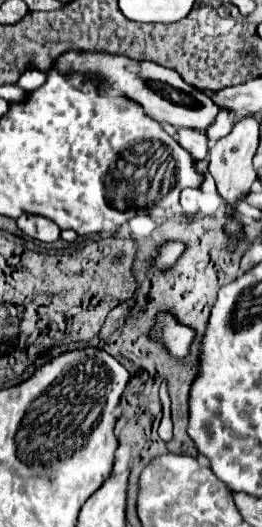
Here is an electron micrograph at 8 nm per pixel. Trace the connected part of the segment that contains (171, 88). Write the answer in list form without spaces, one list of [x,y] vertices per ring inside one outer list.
[[[66,52],[58,58],[58,62],[52,68],[54,72],[78,72],[80,76],[88,78],[90,74],[100,74],[106,82],[100,86],[106,94],[122,92],[128,98],[140,102],[144,106],[144,112],[160,122],[168,122],[174,128],[194,128],[194,130],[206,130],[210,124],[214,124],[220,108],[210,100],[208,94],[198,90],[196,86],[190,86],[178,76],[178,72],[164,68],[156,62],[138,62],[130,60],[126,56],[108,56],[104,52]]]

